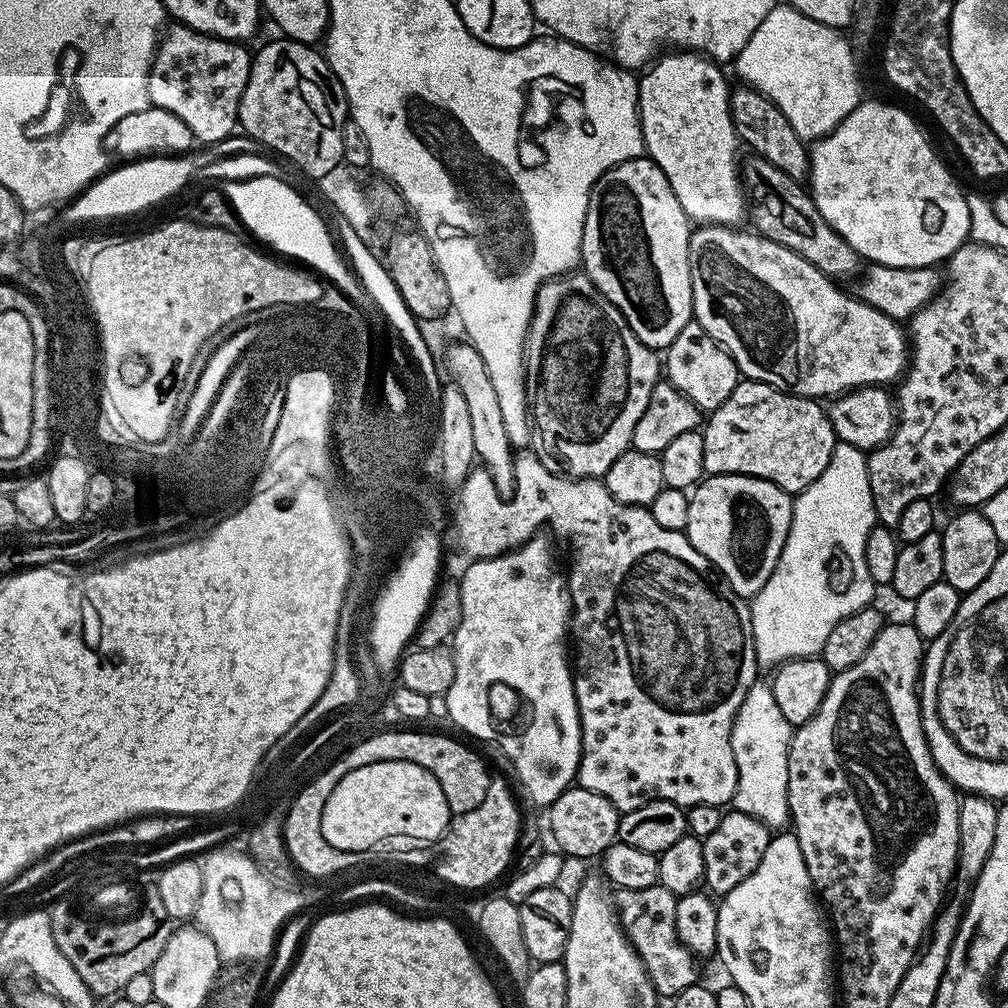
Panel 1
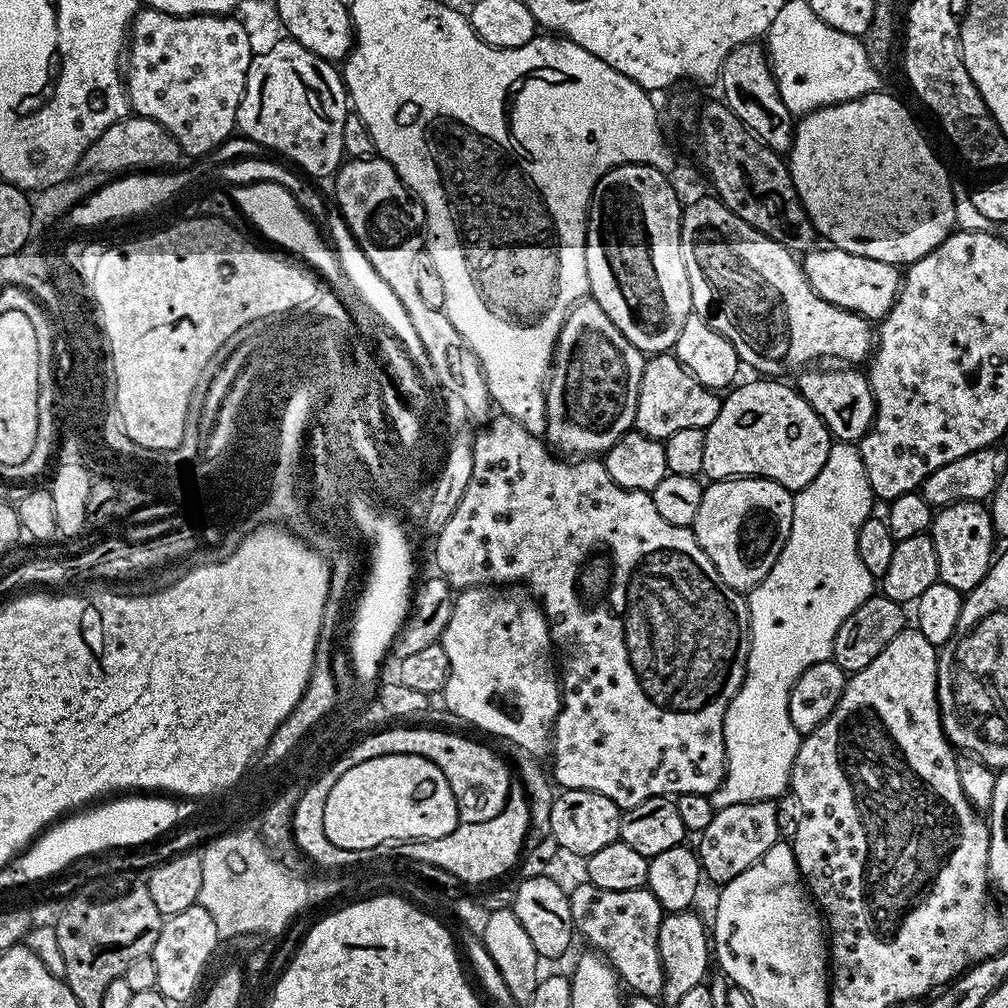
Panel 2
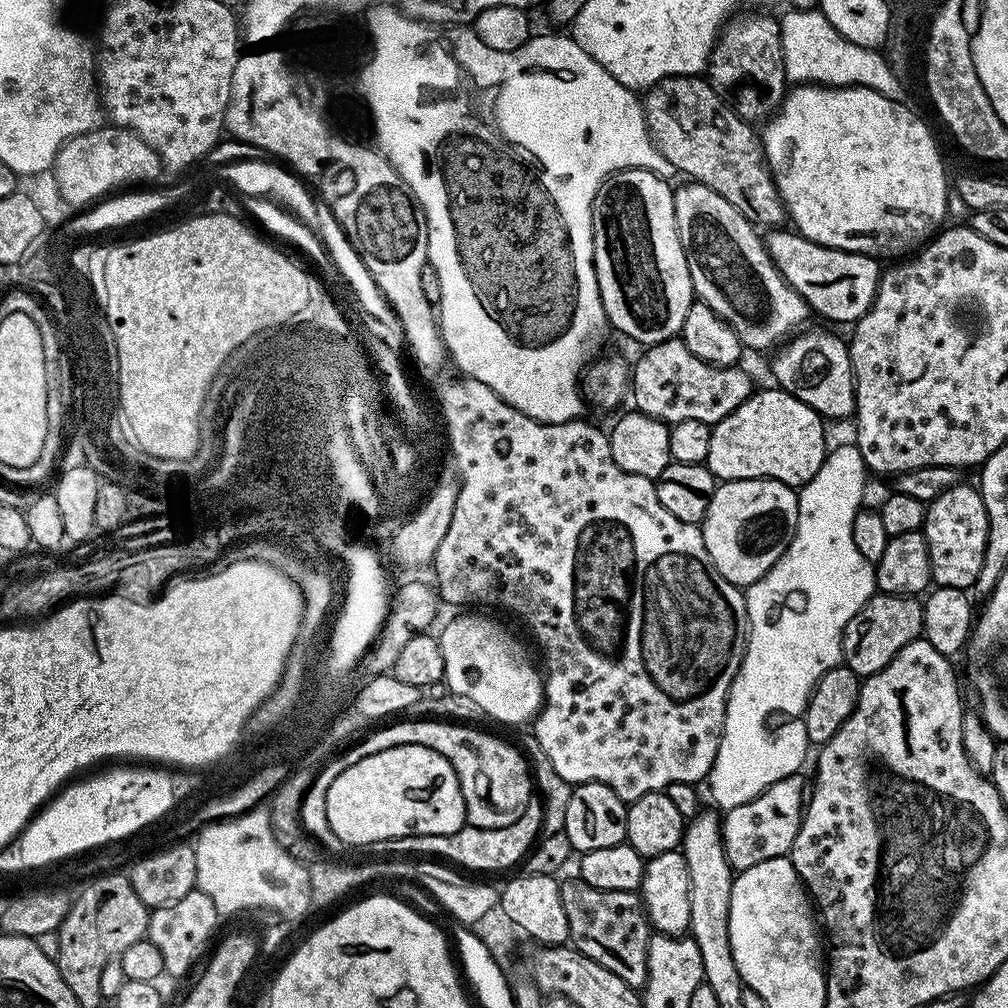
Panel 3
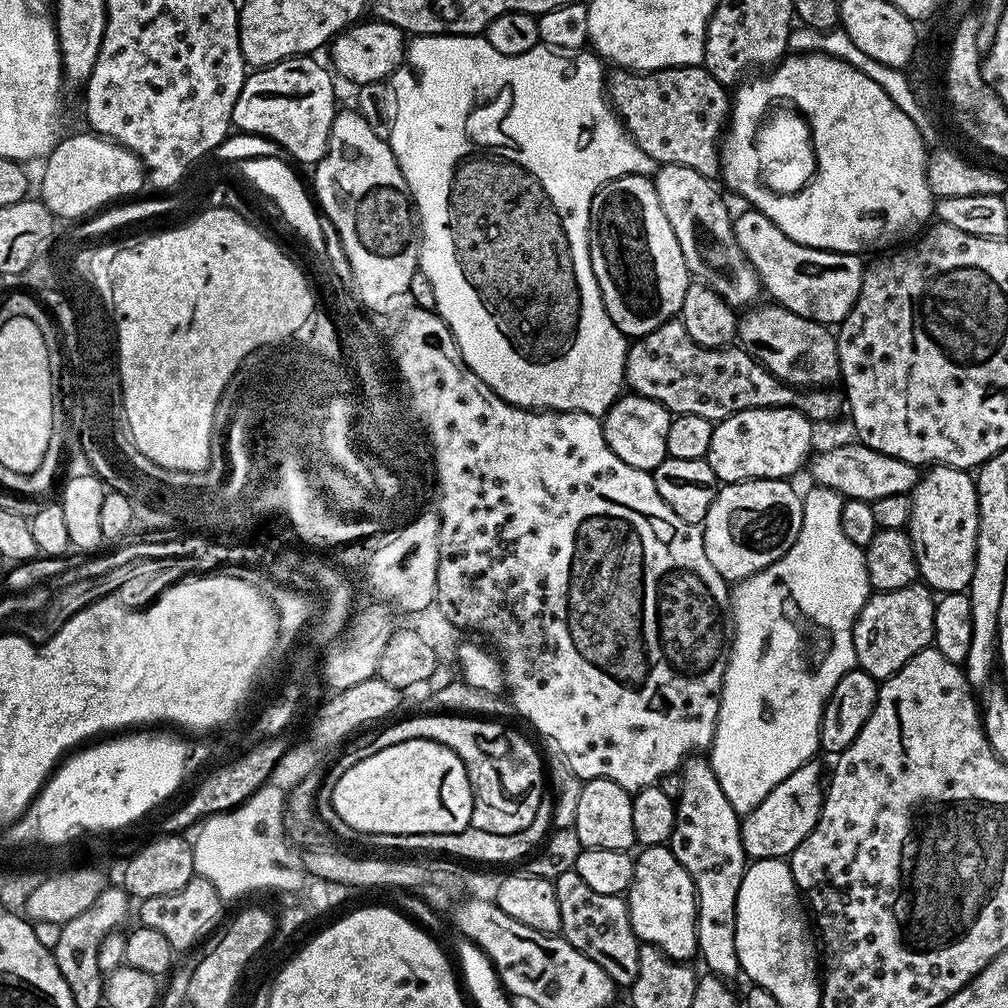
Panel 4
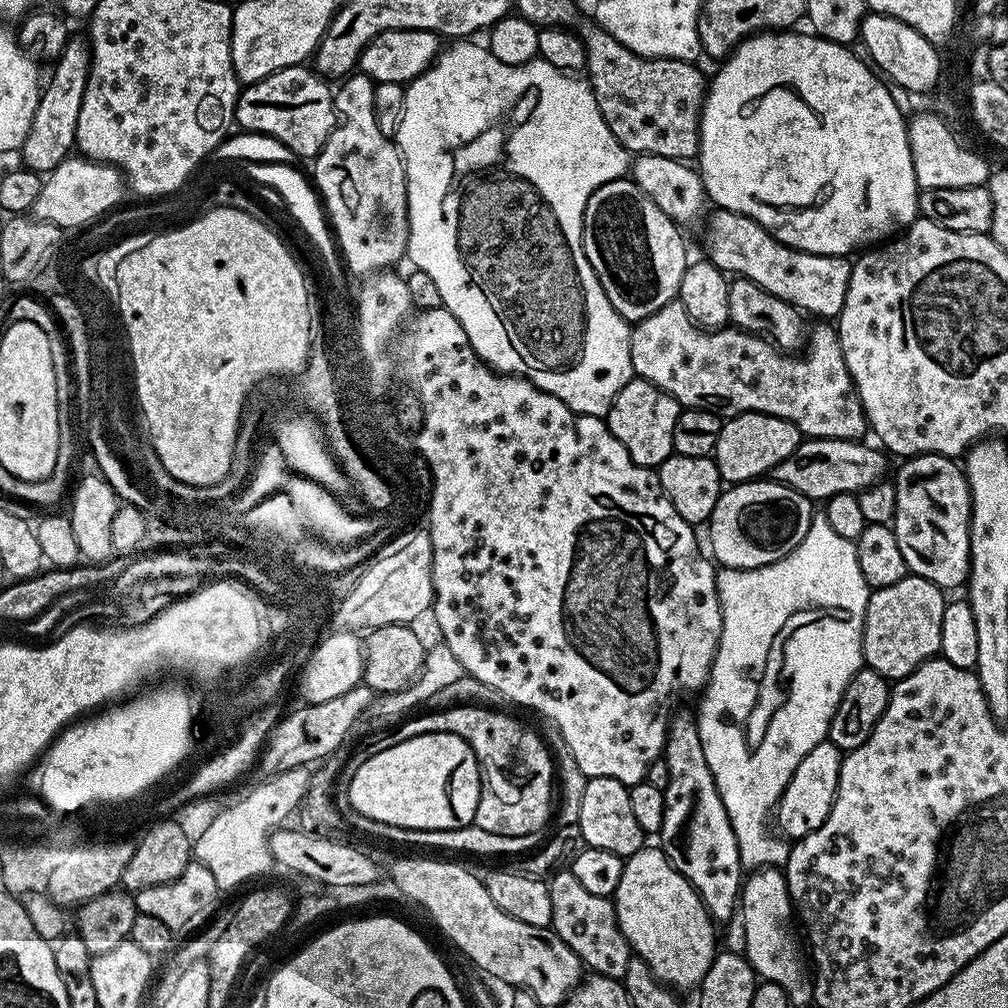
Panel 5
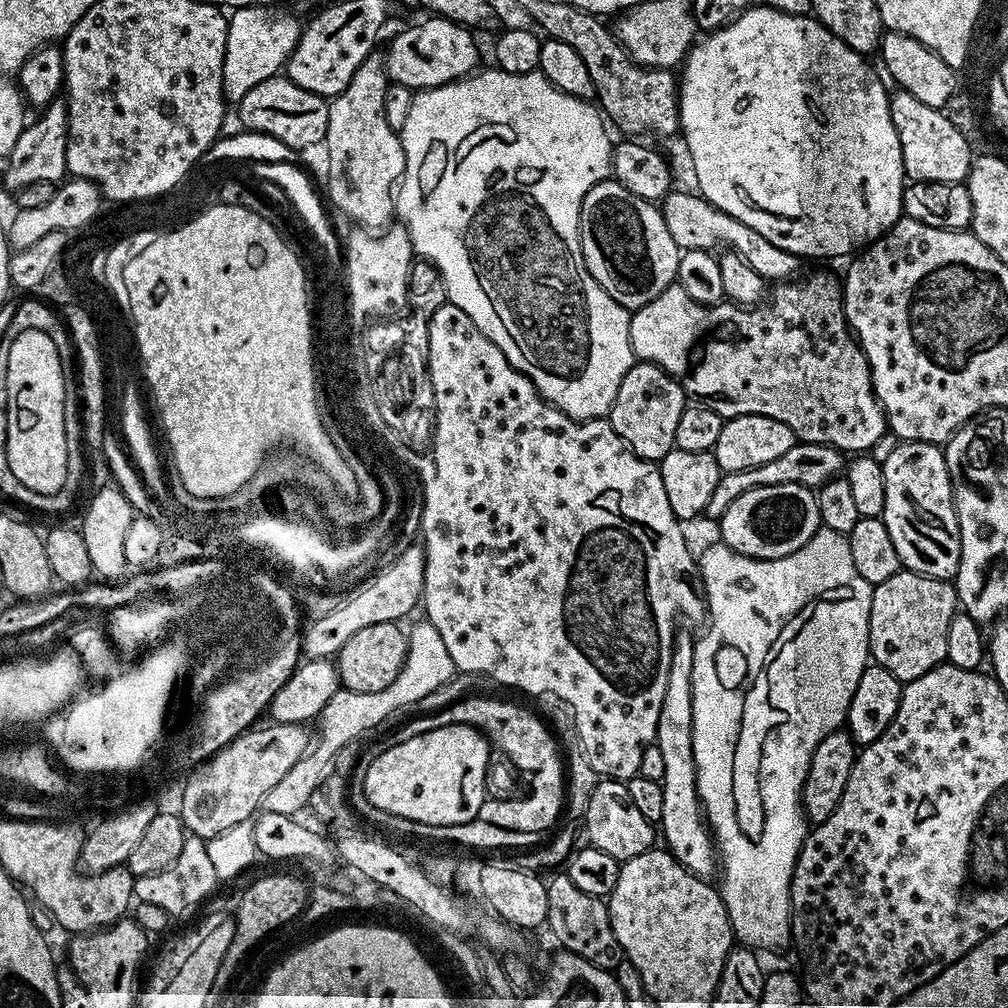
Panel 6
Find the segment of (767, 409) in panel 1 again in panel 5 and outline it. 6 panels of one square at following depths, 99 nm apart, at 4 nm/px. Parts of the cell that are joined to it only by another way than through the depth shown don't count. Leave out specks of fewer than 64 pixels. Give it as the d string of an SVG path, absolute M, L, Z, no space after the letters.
M743 412L741 416L725 419L720 426L720 437L714 453L721 481L729 485L747 484L749 480L767 477L778 462L794 454L801 439L802 434L790 421L777 416Z

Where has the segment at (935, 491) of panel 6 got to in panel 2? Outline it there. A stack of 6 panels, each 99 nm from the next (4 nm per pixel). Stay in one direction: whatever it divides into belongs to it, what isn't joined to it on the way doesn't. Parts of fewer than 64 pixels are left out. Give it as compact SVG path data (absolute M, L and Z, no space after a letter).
M979 500L950 504L933 515L930 535L934 542L934 550L938 554L939 583L954 586L954 590L961 594L967 594L977 588L994 559L991 511Z

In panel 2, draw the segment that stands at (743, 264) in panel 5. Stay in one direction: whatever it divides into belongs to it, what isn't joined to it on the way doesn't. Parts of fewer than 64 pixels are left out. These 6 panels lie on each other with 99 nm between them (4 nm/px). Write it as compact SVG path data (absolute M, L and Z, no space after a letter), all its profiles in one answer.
M817 246L803 253L802 267L818 298L826 298L826 302L834 306L856 312L869 322L883 320L894 306L902 283L902 272L897 265L878 262L874 258L862 258L831 246Z

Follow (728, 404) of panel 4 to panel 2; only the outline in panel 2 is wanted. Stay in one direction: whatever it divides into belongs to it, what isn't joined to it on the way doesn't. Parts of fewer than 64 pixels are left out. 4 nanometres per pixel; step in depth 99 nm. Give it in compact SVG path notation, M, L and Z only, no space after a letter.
M671 351L657 352L644 361L634 428L651 440L661 442L668 440L670 434L678 434L678 430L703 430L715 418L716 411L720 409L720 401L721 397L713 389L698 383L694 374L684 369L682 362L678 362Z

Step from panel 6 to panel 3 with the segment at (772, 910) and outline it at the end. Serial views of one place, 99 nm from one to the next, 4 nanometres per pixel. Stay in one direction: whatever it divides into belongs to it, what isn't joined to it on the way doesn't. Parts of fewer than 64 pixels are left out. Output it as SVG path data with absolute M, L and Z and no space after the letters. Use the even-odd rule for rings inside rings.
M855 443L840 444L833 452L831 449L825 455L818 474L814 474L814 478L799 489L798 526L790 546L761 580L747 585L744 601L748 611L748 646L744 650L744 661L740 663L738 674L732 679L728 691L724 733L720 735L716 761L706 781L717 809L742 806L758 798L758 794L774 786L774 782L797 775L808 756L810 745L804 712L808 708L812 690L826 670L841 667L844 631L850 618L862 610L865 602L863 595L856 596L860 592L860 584L864 584L868 594L877 591L876 569L866 562L866 558L862 558L862 554L858 554L852 533L854 514L858 514L865 503L864 476L864 459ZM816 587L820 587L825 596L812 592L812 588Z

